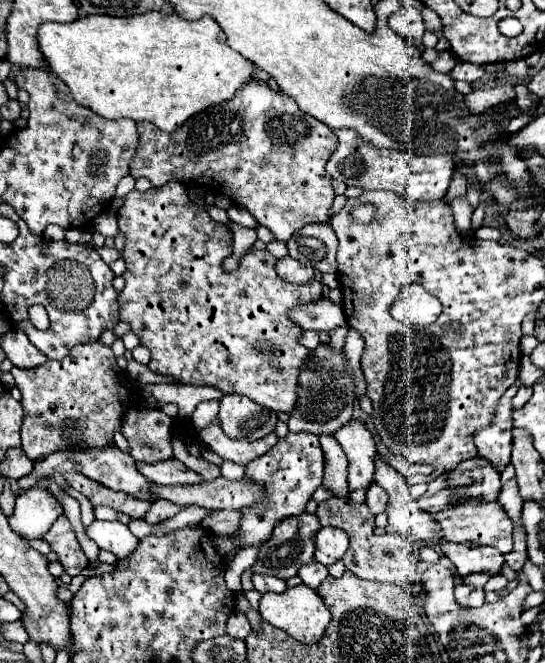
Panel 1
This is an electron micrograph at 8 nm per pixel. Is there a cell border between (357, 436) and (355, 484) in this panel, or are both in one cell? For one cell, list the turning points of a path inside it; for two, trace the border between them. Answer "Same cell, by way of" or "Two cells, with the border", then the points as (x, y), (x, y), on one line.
Same cell, by way of (365, 478)

